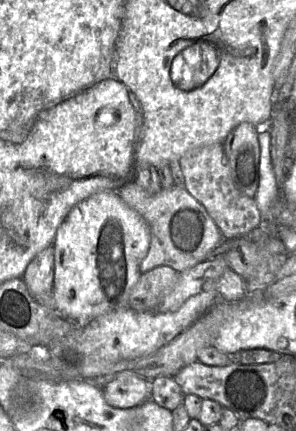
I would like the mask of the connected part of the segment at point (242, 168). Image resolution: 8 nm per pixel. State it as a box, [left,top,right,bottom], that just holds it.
[222,122,259,198]

